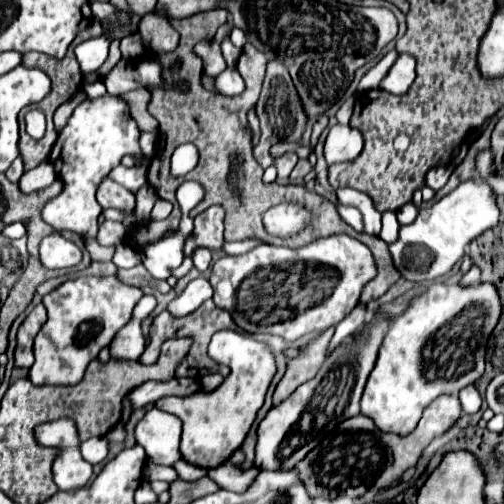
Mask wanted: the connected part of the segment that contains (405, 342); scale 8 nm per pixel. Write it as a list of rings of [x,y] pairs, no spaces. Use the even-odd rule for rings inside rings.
[[[433,284],[423,296],[415,298],[411,306],[399,318],[393,318],[389,332],[379,350],[373,372],[365,384],[361,398],[361,412],[369,416],[381,432],[393,432],[405,436],[415,430],[421,412],[441,394],[457,394],[461,388],[481,378],[485,370],[485,346],[501,314],[499,294],[491,284],[479,284],[475,288],[461,288],[449,284]]]

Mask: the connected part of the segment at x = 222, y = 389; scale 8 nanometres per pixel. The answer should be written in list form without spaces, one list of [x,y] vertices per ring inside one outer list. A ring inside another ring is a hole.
[[[219,330],[217,334],[213,334],[209,342],[209,356],[229,358],[231,374],[213,392],[195,392],[201,394],[201,410],[195,410],[195,394],[167,396],[155,402],[157,406],[161,406],[161,410],[175,414],[183,422],[179,446],[181,458],[201,468],[215,468],[223,464],[243,444],[257,410],[263,406],[265,392],[275,374],[275,360],[269,346],[233,330]]]

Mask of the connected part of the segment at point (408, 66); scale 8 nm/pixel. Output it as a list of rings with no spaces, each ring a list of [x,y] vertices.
[[[401,54],[389,74],[383,78],[381,88],[391,94],[405,94],[415,80],[415,58],[411,54]]]

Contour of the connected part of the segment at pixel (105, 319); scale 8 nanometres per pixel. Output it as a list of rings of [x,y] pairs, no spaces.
[[[117,276],[107,278],[79,278],[61,284],[51,294],[43,296],[47,308],[47,322],[35,336],[35,364],[31,366],[29,380],[35,384],[79,384],[91,360],[97,358],[117,330],[129,322],[133,306],[141,300],[143,290],[127,286]]]

